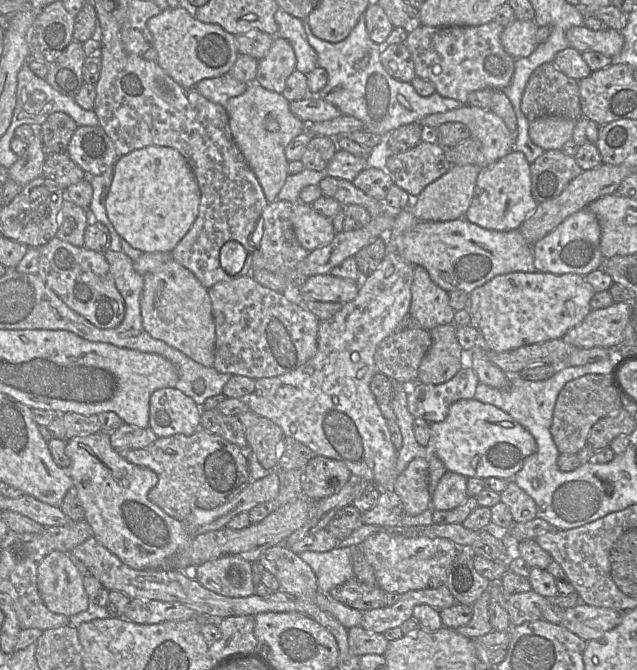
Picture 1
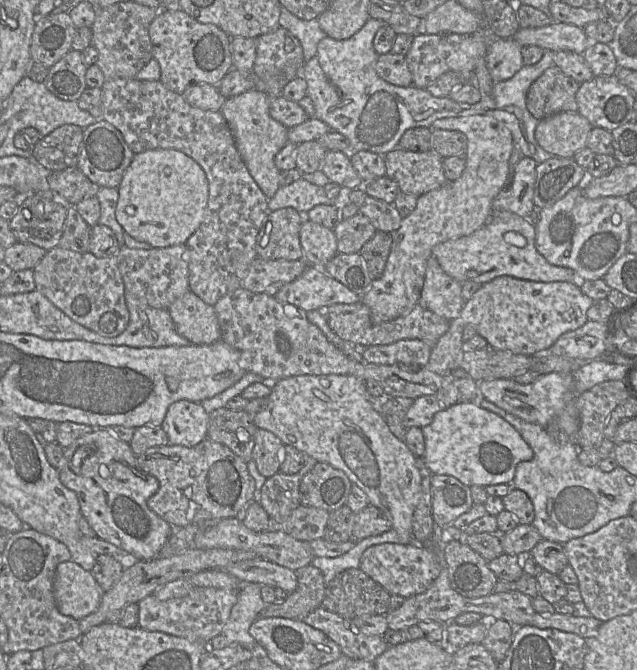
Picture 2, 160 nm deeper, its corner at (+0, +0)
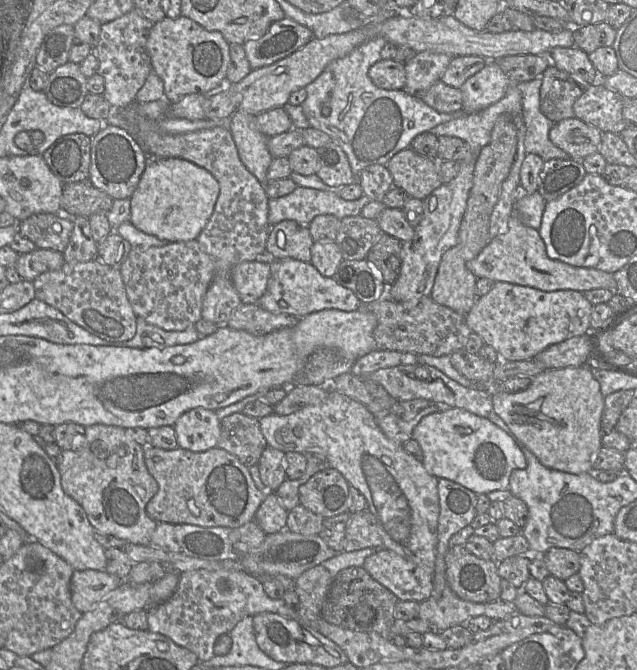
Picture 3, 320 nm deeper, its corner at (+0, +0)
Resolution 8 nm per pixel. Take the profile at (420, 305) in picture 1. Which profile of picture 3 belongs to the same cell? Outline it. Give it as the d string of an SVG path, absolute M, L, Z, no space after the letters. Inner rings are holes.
M502 115L493 126L489 143L482 148L477 158L472 188L460 224L457 243L443 254L439 263L430 297L436 303L461 315L466 315L478 298L475 292L477 277L467 269L466 263L474 259L490 242L490 216L498 201L502 184L510 173L516 149L517 129L509 115Z

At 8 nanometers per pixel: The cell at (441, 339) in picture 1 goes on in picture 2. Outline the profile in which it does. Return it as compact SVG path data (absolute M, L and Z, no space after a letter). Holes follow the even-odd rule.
M510 276L497 277L482 285L471 299L464 303L460 316L450 321L447 332L431 348L430 358L425 367L443 378L450 379L451 372L460 368L464 352L463 329L468 324L473 325L477 334L486 339L488 346L494 349L527 356L543 354L549 351L562 334L574 331L588 321L587 312L593 303L594 300L582 292L579 281L534 282Z

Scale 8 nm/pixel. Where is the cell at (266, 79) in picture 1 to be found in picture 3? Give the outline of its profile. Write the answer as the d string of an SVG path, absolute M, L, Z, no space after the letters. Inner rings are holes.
M290 18L273 23L266 34L243 44L252 70L270 66L295 53L313 39L307 27Z

